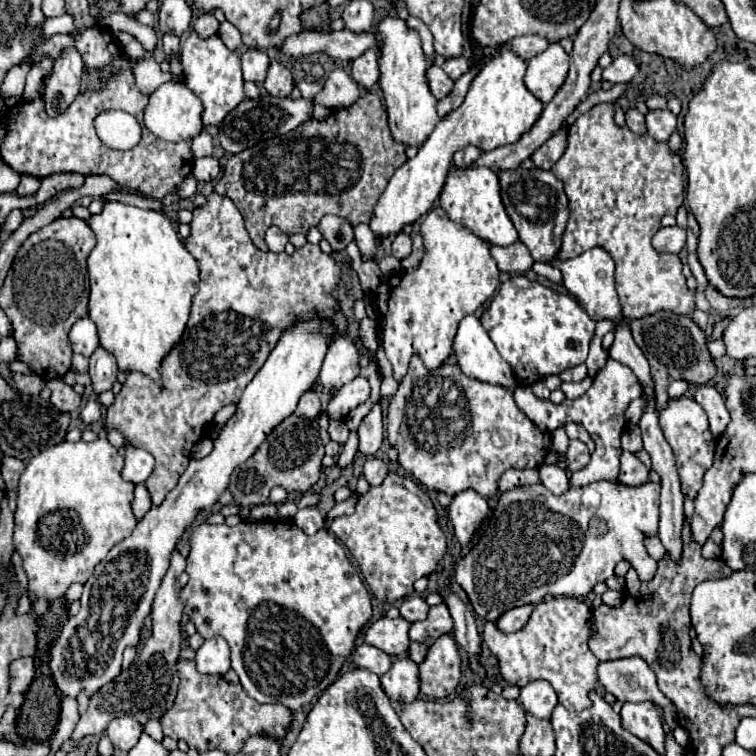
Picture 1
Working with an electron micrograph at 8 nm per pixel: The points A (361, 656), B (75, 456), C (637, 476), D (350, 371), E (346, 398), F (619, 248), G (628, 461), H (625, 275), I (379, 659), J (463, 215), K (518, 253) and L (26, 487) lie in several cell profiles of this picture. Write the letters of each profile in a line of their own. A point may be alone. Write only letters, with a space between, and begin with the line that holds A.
A I
B L
C G
D
E
F H
J
K

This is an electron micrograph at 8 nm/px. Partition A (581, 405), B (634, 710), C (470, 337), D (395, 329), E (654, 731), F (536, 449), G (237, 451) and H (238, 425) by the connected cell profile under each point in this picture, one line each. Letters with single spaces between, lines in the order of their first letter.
A
B E
C
D
F
G H

